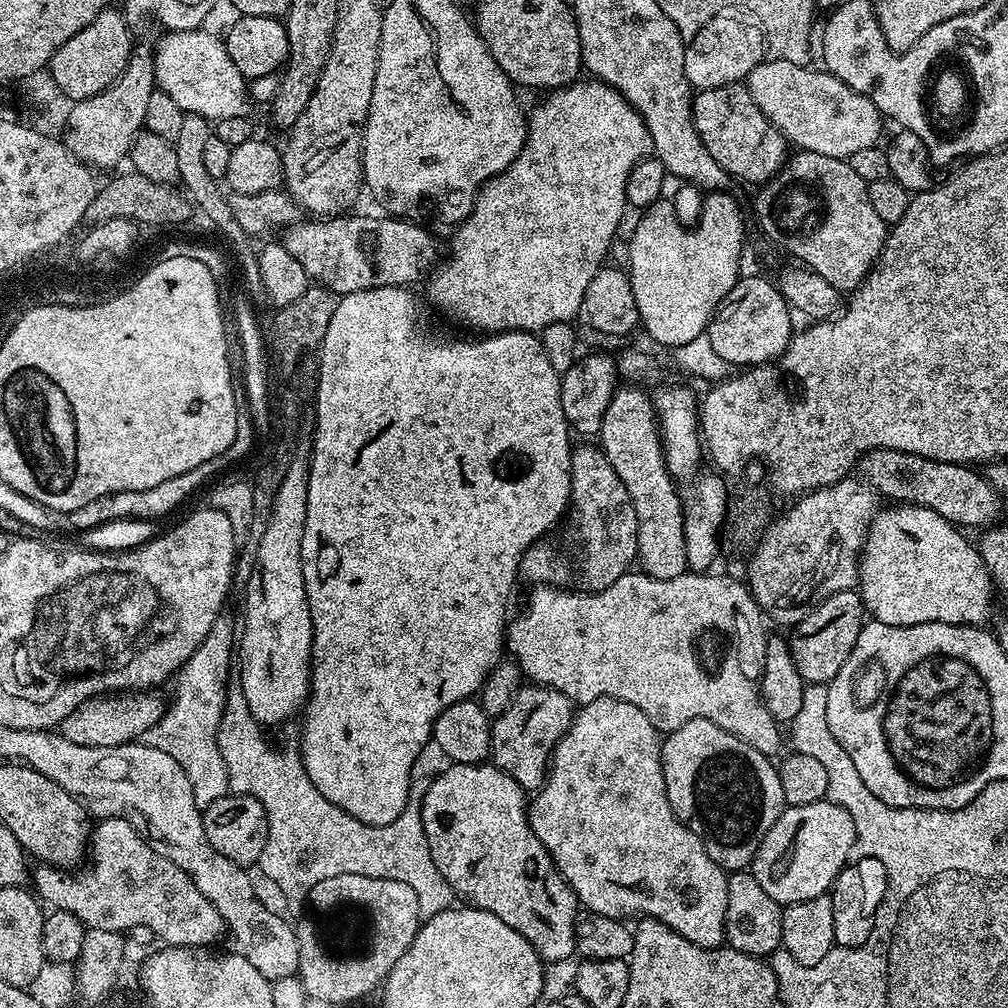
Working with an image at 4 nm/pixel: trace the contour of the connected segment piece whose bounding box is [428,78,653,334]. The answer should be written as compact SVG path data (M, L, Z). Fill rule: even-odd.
M599 78L577 79L568 84L565 88L557 88L549 91L548 96L533 112L527 117L528 137L524 143L523 150L506 166L504 172L499 172L492 180L480 187L480 193L476 195L476 201L472 207L472 213L465 220L461 220L455 225L452 236L452 249L448 252L448 257L444 260L444 265L432 276L432 281L428 284L428 296L449 316L452 320L457 320L460 324L469 324L472 328L477 328L480 334L495 334L498 332L531 332L539 334L546 326L554 326L554 322L572 322L581 315L584 307L584 295L586 286L590 286L590 278L605 263L608 251L612 248L612 239L616 236L616 231L620 228L620 223L624 220L624 208L629 207L626 198L626 178L630 170L639 160L647 160L653 155L652 139L650 130L646 130L646 122L626 102L626 98L618 90L614 90L610 85L604 83Z

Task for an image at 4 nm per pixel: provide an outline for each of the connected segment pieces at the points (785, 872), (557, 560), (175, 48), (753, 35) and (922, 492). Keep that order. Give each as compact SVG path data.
M830 799L806 806L788 806L766 830L766 838L754 854L750 871L753 878L781 906L806 902L825 895L840 871L853 859L856 847L854 818Z
M584 442L572 450L572 499L566 513L568 524L568 544L555 544L552 538L544 538L531 544L526 554L520 559L520 576L529 580L532 586L572 586L577 580L579 587L586 592L606 590L610 582L618 582L637 563L636 539L638 538L638 518L634 506L628 498L622 478L614 474L614 466L606 454L595 443Z
M201 27L190 29L188 32L169 31L160 40L160 45L155 45L155 87L161 92L170 94L174 102L184 113L202 115L209 122L234 118L235 116L248 116L248 100L250 101L250 88L246 77L234 66L230 54L226 50L223 39L214 34L208 34Z
M737 15L716 16L685 45L686 78L693 89L716 89L718 86L739 83L763 63L766 56L763 29L753 21L734 16Z
M875 448L860 457L858 476L876 489L881 497L889 496L892 499L889 501L926 506L934 510L934 514L942 514L942 518L965 529L984 530L1001 519L1000 493L994 490L994 486L990 486L987 478L975 467L966 464L931 460L893 448Z

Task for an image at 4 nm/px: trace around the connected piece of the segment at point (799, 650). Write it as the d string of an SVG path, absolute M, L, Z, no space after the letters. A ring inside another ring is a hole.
M856 590L830 592L823 597L820 605L809 607L803 618L791 629L788 649L794 658L794 666L805 684L828 684L842 670L858 634L866 623L864 603Z

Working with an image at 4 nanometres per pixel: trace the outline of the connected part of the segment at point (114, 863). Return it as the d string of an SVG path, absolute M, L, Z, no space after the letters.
M110 818L109 820L100 820L99 823L91 829L90 832L90 859L87 861L88 869L85 872L65 870L55 866L40 866L40 869L35 869L34 884L36 880L36 888L34 892L37 897L49 909L55 910L61 908L67 912L72 912L84 923L85 929L91 930L93 928L101 928L102 930L110 930L111 932L119 932L121 934L127 933L127 928L149 928L156 936L161 936L164 939L163 943L168 946L175 946L177 948L202 948L205 946L212 946L220 935L225 935L226 925L224 920L218 914L218 910L212 903L209 902L202 894L202 890L198 890L198 886L194 884L190 878L190 874L186 874L186 870L182 870L178 866L174 866L174 862L170 862L170 858L162 858L162 854L158 854L152 848L151 843L142 835L141 829L137 828L135 823L130 820L123 820L122 818Z

